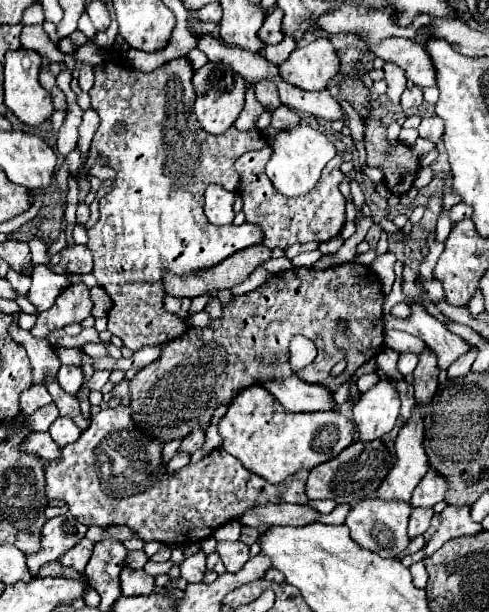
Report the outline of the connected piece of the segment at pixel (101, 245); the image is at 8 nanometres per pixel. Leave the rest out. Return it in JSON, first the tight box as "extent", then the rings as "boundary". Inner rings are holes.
{"extent":[88,58,268,350],"boundary":[[[178,58],[178,60],[172,60],[164,66],[160,66],[158,70],[150,72],[150,74],[142,74],[142,72],[136,72],[136,70],[130,70],[126,66],[122,66],[122,62],[106,62],[106,70],[100,70],[96,68],[96,82],[94,86],[90,88],[90,98],[92,98],[92,108],[98,112],[100,116],[100,126],[94,134],[94,140],[92,140],[92,146],[90,146],[90,164],[94,166],[96,162],[100,162],[100,156],[108,158],[110,160],[110,168],[116,170],[116,180],[114,180],[114,186],[112,190],[108,192],[108,196],[104,196],[100,200],[100,218],[98,222],[88,230],[88,248],[92,250],[94,254],[94,278],[98,282],[98,286],[102,286],[108,296],[112,298],[112,308],[108,312],[108,330],[118,336],[126,348],[130,350],[140,350],[144,346],[156,346],[156,344],[164,344],[164,342],[170,342],[178,336],[182,336],[186,332],[186,324],[183,320],[180,320],[176,314],[166,312],[164,309],[164,296],[166,296],[165,289],[163,287],[162,278],[164,278],[164,272],[170,272],[170,274],[188,274],[188,272],[200,272],[200,270],[206,270],[206,268],[212,268],[216,264],[220,264],[222,260],[226,260],[228,256],[248,248],[248,246],[254,246],[254,244],[262,244],[262,230],[254,224],[244,222],[242,225],[235,226],[233,224],[214,226],[206,220],[204,216],[204,208],[202,208],[202,194],[204,190],[210,186],[210,184],[220,184],[224,186],[226,190],[230,192],[236,192],[238,190],[238,184],[240,184],[240,176],[234,168],[234,160],[238,160],[238,156],[242,156],[244,152],[250,152],[250,150],[260,150],[264,146],[268,146],[268,140],[264,140],[262,132],[260,130],[250,130],[250,132],[240,132],[236,130],[236,126],[228,128],[222,136],[210,136],[208,132],[204,132],[204,128],[196,122],[196,116],[194,116],[194,86],[190,84],[192,80],[192,66],[186,58]],[[116,124],[124,124],[122,130],[116,130]]]}

